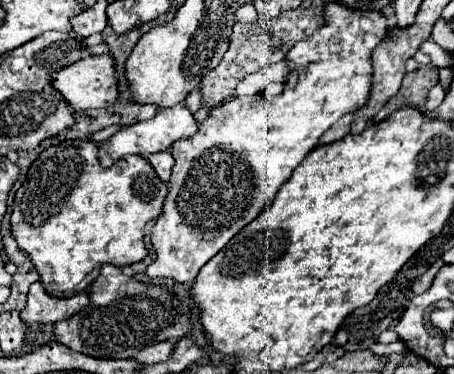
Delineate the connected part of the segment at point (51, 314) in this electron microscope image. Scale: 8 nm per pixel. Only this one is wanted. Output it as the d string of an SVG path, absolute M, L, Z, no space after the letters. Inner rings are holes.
M36 281L28 291L28 303L20 313L20 317L26 325L32 325L34 321L56 323L56 321L62 321L64 317L78 313L86 305L88 305L88 293L78 293L68 299L48 297L48 293L44 293L44 285Z

